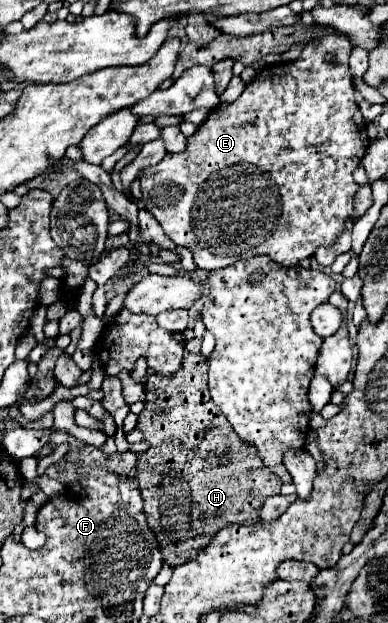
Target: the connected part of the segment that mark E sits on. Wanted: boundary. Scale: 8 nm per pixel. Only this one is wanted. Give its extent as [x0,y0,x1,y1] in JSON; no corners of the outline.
[140,28,370,272]

